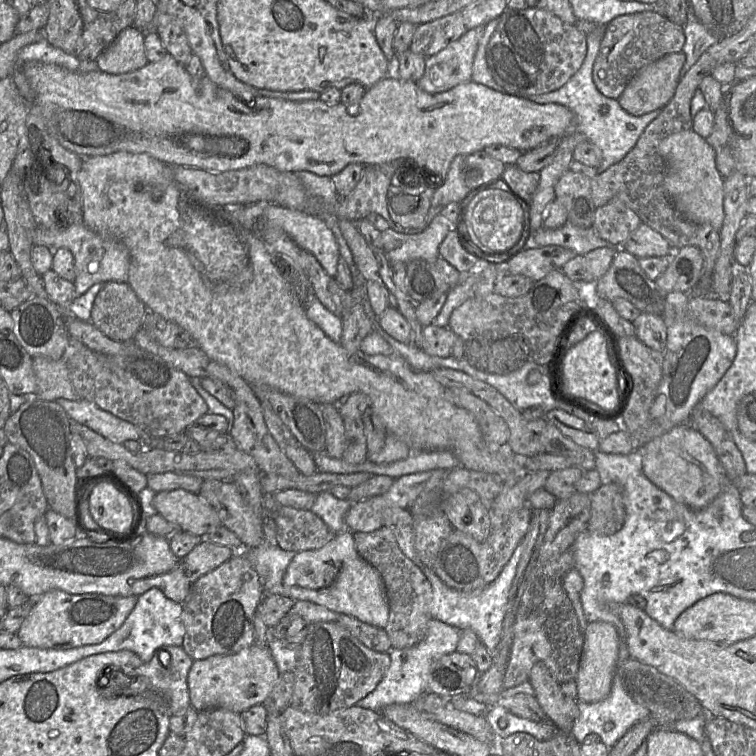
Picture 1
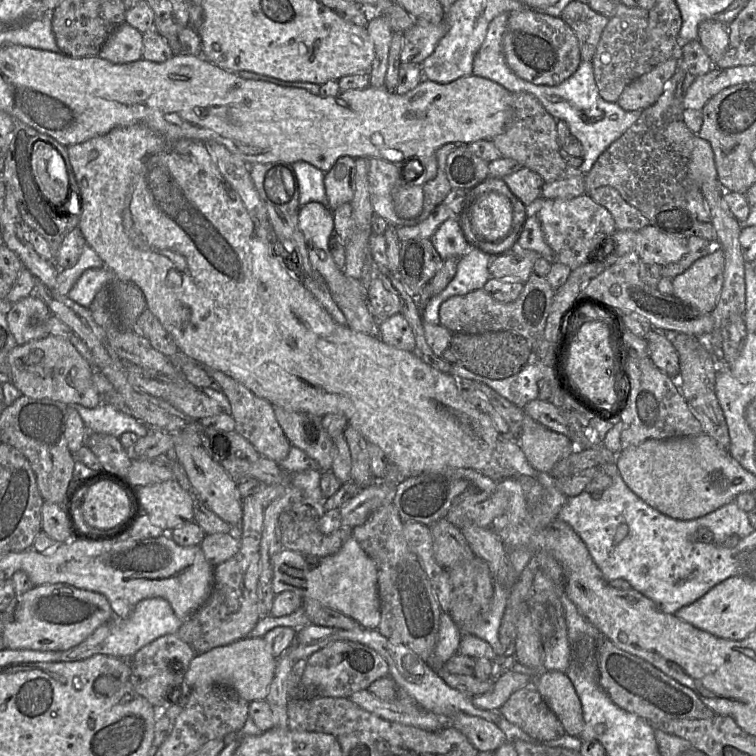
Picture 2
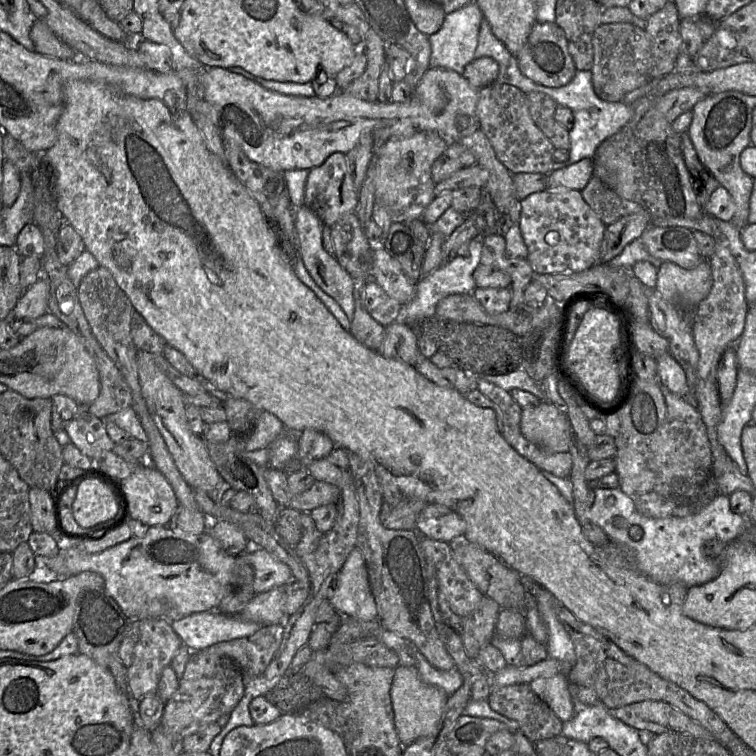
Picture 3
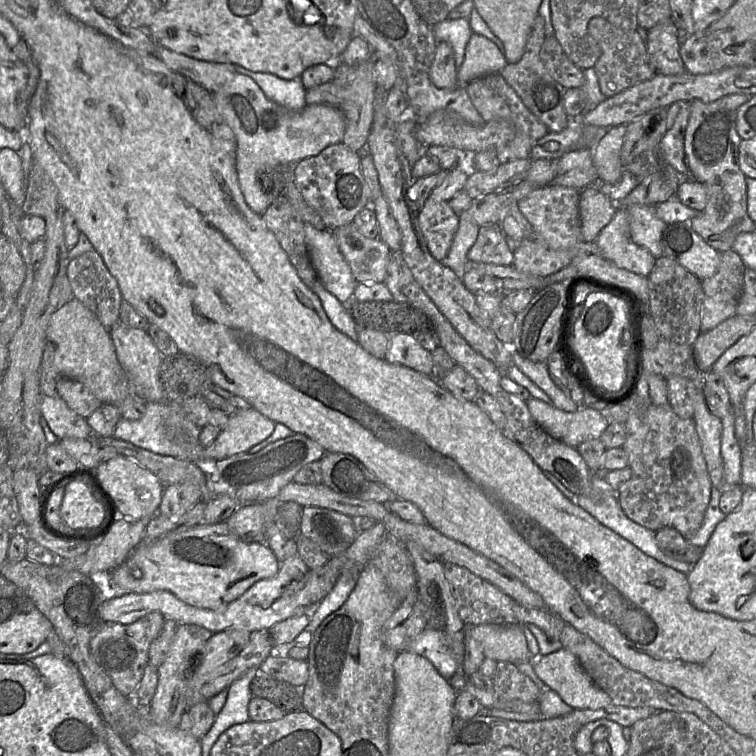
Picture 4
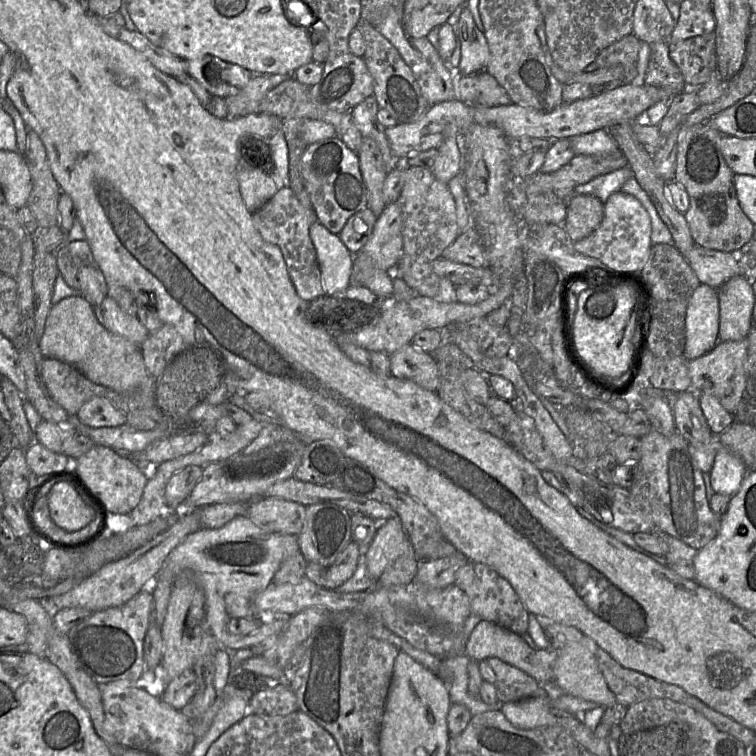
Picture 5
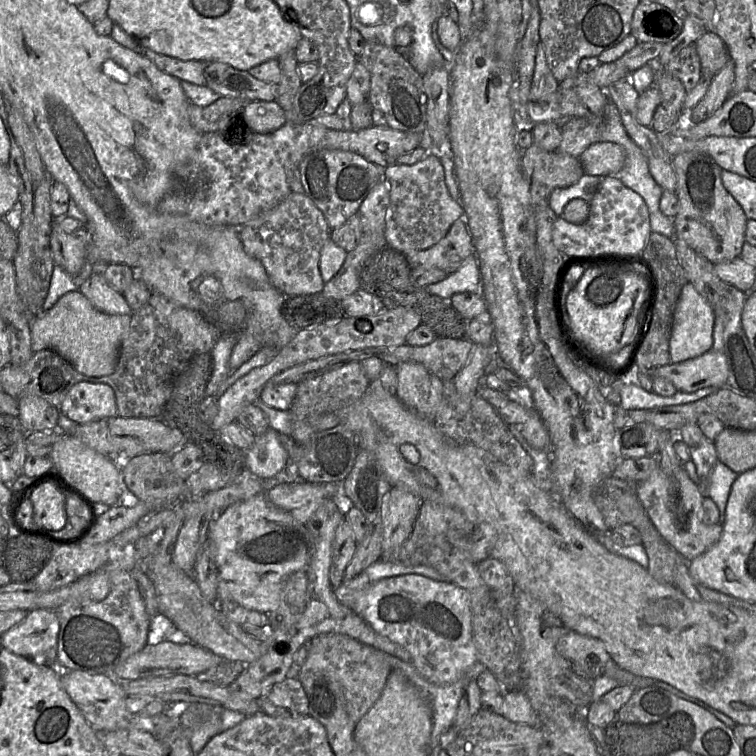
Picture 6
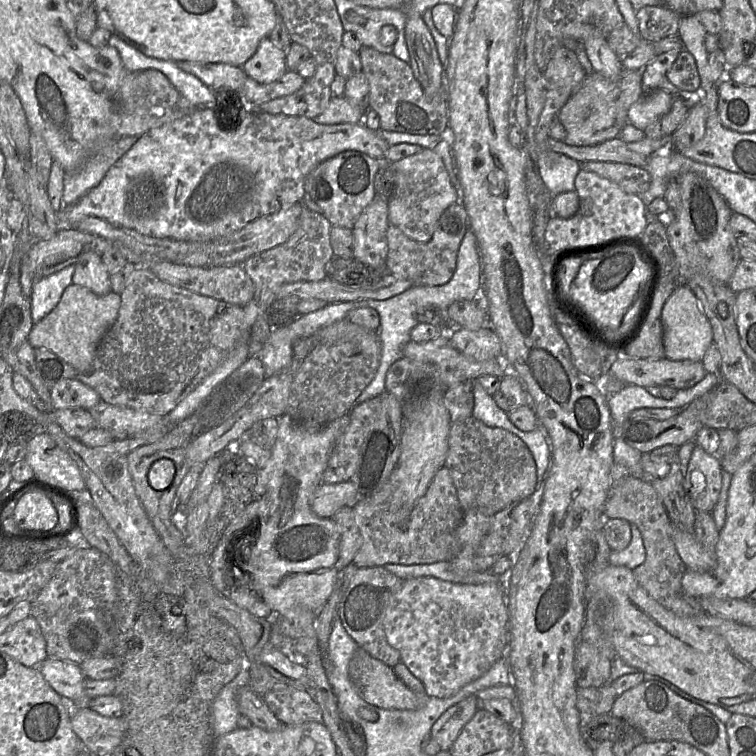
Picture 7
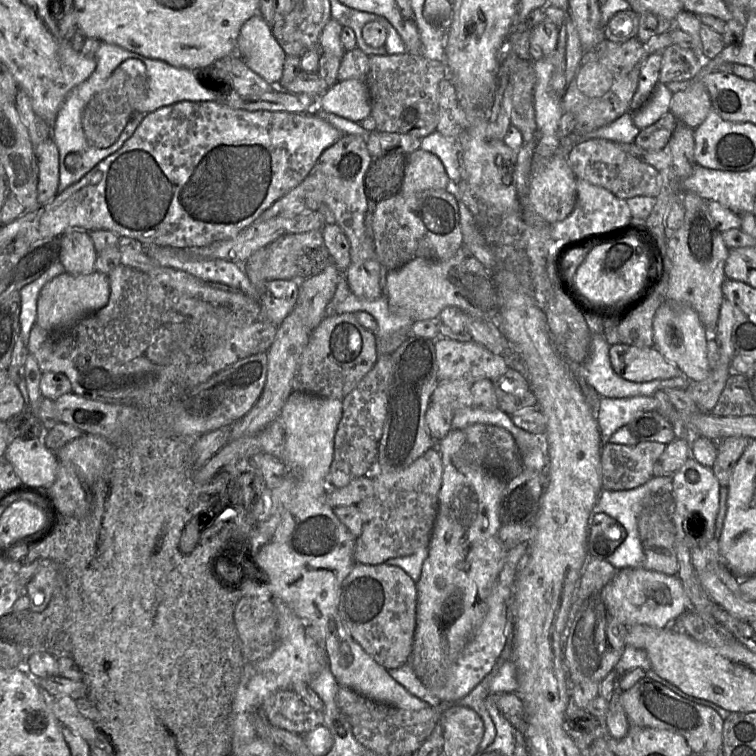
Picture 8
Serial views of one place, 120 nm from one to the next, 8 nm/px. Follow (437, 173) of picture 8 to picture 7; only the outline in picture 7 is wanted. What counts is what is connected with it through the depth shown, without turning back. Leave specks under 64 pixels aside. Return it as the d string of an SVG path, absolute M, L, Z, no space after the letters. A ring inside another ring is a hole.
M423 148L417 154L386 164L394 179L393 192L388 199L389 223L397 226L414 241L428 242L442 213L450 205L458 202L443 160L435 151Z

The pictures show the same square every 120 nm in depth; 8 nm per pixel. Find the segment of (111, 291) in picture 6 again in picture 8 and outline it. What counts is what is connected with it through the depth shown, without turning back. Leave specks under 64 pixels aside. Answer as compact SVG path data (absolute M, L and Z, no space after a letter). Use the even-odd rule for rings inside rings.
M73 230L61 237L59 262L67 273L86 275L96 271L97 252L88 231Z

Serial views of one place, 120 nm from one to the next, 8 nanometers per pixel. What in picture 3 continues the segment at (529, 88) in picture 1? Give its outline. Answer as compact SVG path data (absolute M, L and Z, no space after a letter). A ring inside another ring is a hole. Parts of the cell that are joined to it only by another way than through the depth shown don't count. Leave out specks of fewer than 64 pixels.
M537 22L533 25L526 44L516 56L522 73L543 86L558 88L568 84L576 74L574 61L568 51L565 32L555 22Z

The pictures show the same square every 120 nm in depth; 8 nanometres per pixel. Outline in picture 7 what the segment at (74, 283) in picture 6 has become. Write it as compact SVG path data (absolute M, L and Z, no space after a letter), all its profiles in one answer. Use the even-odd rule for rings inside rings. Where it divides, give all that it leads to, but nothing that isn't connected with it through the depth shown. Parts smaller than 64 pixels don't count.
M70 264L35 281L31 299L31 315L34 324L55 308L64 290L73 283L74 271L75 264Z

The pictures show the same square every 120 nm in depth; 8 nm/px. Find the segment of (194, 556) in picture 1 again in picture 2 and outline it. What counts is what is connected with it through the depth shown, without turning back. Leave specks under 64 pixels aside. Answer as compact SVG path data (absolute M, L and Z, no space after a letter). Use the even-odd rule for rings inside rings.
M238 531L205 535L200 544L206 560L213 566L232 558L240 548Z

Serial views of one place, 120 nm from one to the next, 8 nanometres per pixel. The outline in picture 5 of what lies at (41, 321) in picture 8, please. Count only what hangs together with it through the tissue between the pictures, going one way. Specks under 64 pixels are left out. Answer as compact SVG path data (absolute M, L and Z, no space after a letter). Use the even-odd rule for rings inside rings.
M81 295L64 298L50 307L39 349L45 357L64 361L92 382L118 393L138 387L148 376L140 347L107 330L97 319L93 306Z

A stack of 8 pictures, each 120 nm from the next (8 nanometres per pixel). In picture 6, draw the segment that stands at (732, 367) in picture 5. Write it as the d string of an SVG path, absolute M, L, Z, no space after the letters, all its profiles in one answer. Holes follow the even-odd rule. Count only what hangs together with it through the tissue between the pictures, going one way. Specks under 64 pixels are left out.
M709 351L699 357L670 363L648 372L652 378L668 379L680 392L693 393L706 387L726 386L728 363L723 351Z

